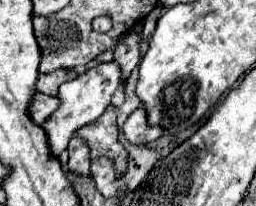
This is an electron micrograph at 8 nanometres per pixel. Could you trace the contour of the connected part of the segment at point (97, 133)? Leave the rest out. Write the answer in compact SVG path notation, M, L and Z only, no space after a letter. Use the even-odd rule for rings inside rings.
M113 105L105 109L105 113L97 121L85 125L77 133L89 143L91 159L109 157L115 165L117 177L121 177L127 171L129 153L117 139L117 109Z

